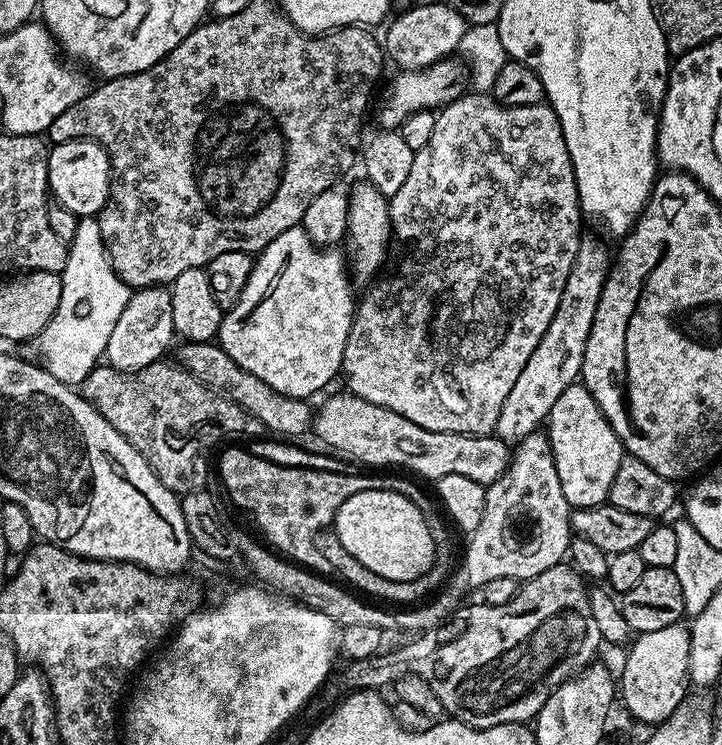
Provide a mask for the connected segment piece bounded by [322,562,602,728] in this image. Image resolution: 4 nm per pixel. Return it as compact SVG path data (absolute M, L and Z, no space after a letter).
M561 562L523 581L506 606L477 602L457 612L455 609L447 622L420 632L397 652L385 651L365 660L348 660L341 676L329 675L325 679L323 695L328 695L332 702L336 702L349 692L361 692L367 688L380 690L383 684L395 685L398 678L412 673L422 678L430 690L434 690L438 702L442 702L445 713L453 720L460 720L475 728L528 724L535 721L542 706L546 706L546 698L550 698L558 686L566 683L571 676L578 675L597 659L596 651L602 648L602 641L598 625L594 623L594 614L590 614L589 591L585 577L575 568Z

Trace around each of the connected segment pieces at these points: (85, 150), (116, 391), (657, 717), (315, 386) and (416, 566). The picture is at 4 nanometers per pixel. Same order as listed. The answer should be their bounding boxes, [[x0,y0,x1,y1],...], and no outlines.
[[48,140,112,217],[82,362,252,494],[618,623,691,726],[218,226,357,401],[334,490,435,582]]

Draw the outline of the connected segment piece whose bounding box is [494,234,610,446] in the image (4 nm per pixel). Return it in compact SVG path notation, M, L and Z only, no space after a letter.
M581 235L570 278L566 278L566 286L562 290L562 302L558 302L558 310L554 310L554 318L550 320L542 342L538 342L534 354L530 354L530 362L522 366L518 382L514 382L510 394L506 394L506 402L502 402L502 414L498 414L494 435L505 444L514 446L526 438L526 434L537 431L547 421L562 390L581 379L586 338L590 338L590 326L594 326L594 314L598 314L598 298L602 298L602 286L609 271L610 252L608 256L607 246L596 236Z

